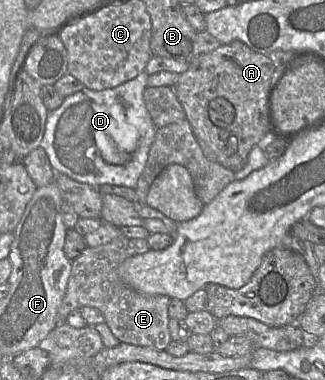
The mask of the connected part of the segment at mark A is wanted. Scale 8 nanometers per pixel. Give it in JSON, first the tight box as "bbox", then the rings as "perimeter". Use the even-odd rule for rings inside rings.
{"bbox":[173,40,275,172],"perimeter":[[[236,40],[200,54],[190,62],[188,70],[179,74],[179,79],[173,86],[174,91],[208,159],[237,172],[246,164],[251,149],[270,139],[267,134],[267,102],[274,82],[274,72],[275,65],[268,55],[256,52],[242,41]]]}

